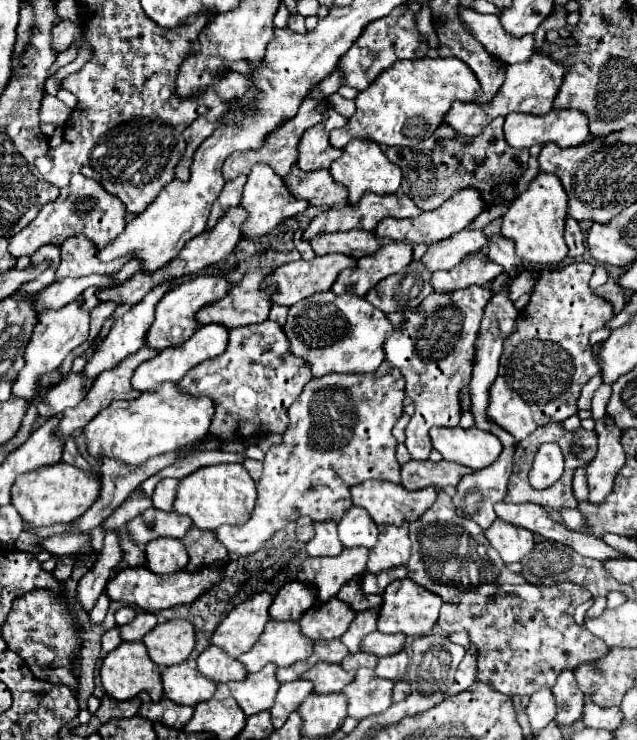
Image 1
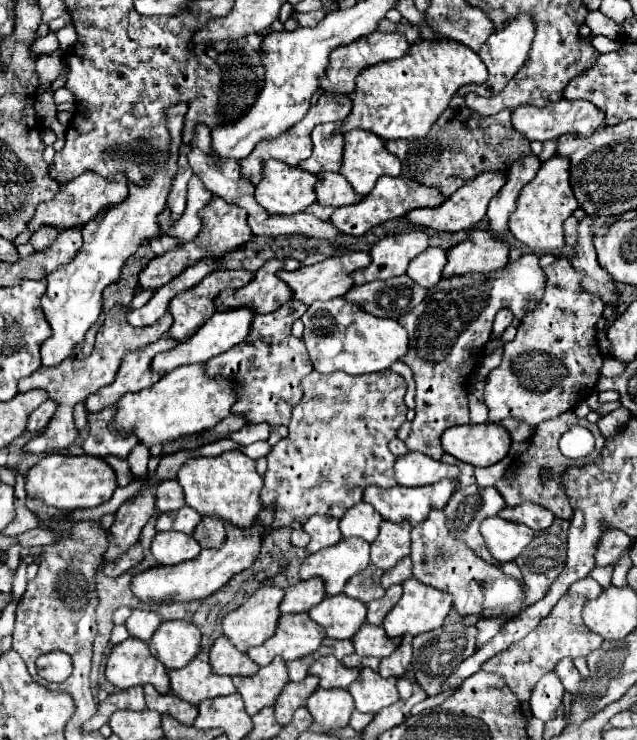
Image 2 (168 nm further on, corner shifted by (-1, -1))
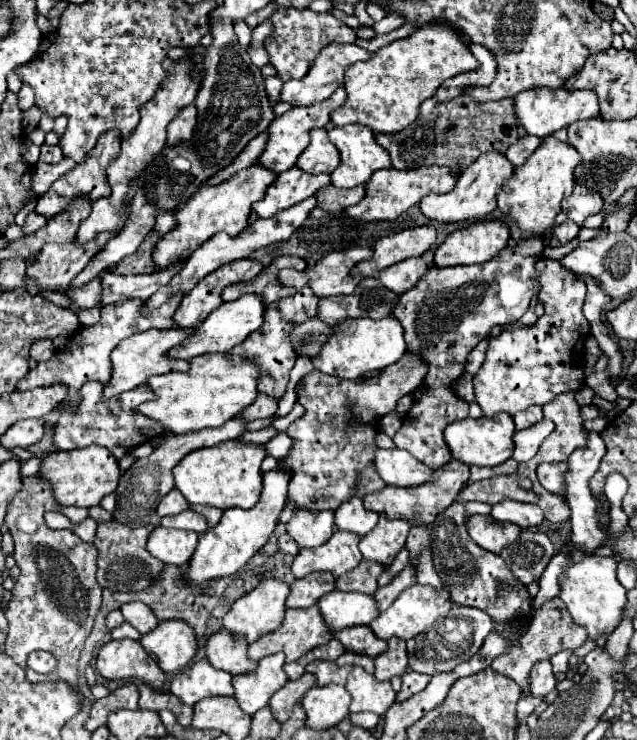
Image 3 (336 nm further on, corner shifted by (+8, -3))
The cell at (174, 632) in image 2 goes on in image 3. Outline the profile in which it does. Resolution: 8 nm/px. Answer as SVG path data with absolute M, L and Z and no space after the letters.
M182 620L160 622L140 638L140 644L166 674L184 668L196 654L194 630Z

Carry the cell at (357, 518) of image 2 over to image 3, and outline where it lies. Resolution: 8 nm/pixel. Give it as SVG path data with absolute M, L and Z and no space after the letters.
M350 498L336 510L336 528L344 532L354 532L358 536L368 534L378 522L378 514L362 506L362 498Z

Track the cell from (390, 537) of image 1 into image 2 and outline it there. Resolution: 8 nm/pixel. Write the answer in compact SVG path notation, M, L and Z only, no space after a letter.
M381 522L379 536L371 544L371 562L381 568L389 570L411 552L411 524L409 522Z

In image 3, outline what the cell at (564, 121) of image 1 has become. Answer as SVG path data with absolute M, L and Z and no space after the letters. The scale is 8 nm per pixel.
M560 88L558 92L520 92L516 96L516 118L520 120L520 124L524 126L524 130L530 136L550 136L556 130L576 122L576 120L588 120L588 118L596 118L600 114L598 110L598 98L594 96L594 92L588 90L566 90Z

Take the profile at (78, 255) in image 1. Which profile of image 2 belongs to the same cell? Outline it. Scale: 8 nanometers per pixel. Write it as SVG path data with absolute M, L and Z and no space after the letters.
M179 102L167 108L167 130L171 134L171 148L169 148L171 154L163 170L155 172L153 176L147 176L147 186L127 184L129 196L119 206L103 208L103 214L99 214L95 222L87 222L87 226L83 226L83 246L79 248L79 254L75 254L75 258L67 266L59 266L59 270L53 270L47 276L47 292L41 298L41 308L47 316L47 322L53 334L41 344L43 366L57 366L65 358L71 356L73 346L83 340L85 332L99 318L101 306L103 306L103 290L109 284L115 284L119 280L119 272L125 260L133 256L143 242L161 236L157 216L159 216L159 210L165 208L171 180L177 174L177 152L181 146L185 114L187 114L187 102Z

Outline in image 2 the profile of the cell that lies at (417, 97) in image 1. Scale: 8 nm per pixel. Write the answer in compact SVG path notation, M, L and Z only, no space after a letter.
M421 38L411 44L411 50L403 58L379 62L359 72L353 92L353 110L337 132L345 134L347 130L363 128L383 140L425 136L461 86L483 84L485 80L487 68L469 46L451 38Z

